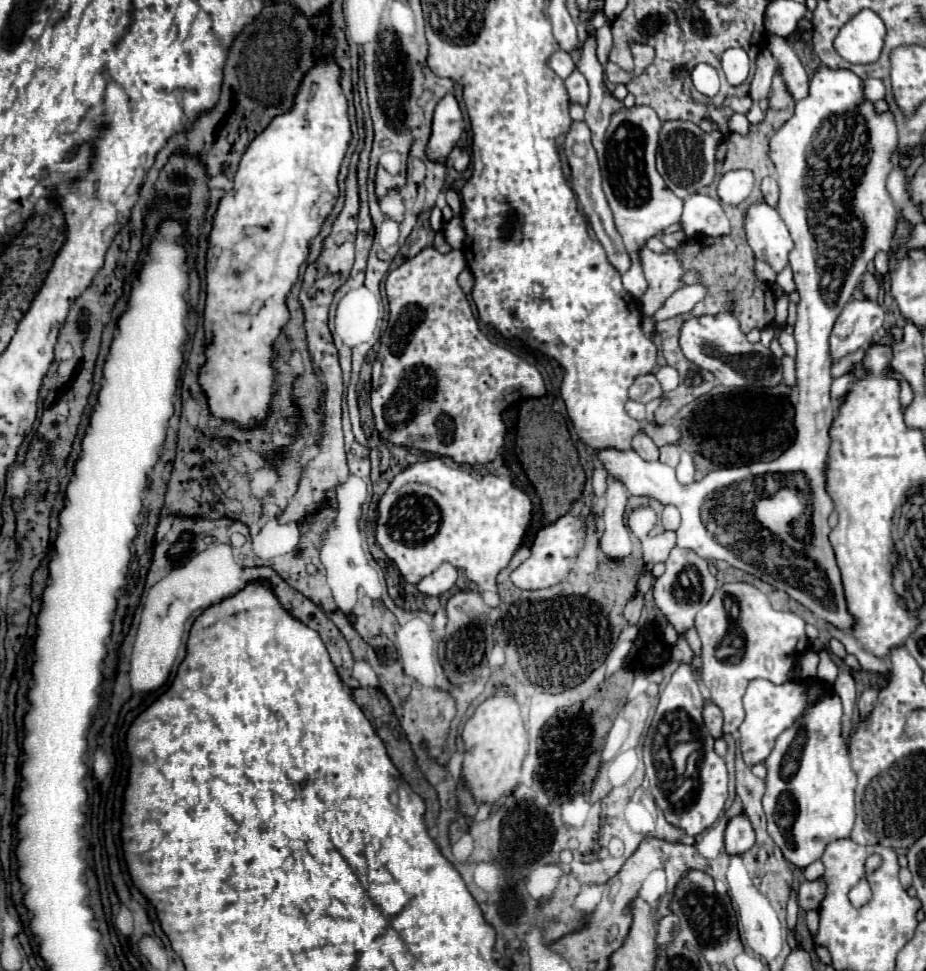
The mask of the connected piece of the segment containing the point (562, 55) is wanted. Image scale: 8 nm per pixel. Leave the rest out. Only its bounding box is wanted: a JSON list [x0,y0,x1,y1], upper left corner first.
[549,50,575,78]

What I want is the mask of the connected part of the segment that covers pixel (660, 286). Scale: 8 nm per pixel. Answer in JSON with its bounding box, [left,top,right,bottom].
[639,248,687,314]

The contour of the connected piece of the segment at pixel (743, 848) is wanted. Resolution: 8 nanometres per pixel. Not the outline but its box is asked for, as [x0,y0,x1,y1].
[725,814,755,854]

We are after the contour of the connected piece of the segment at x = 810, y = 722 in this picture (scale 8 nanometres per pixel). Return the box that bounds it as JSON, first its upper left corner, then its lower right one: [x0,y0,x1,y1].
[763,692,857,866]

